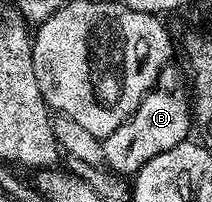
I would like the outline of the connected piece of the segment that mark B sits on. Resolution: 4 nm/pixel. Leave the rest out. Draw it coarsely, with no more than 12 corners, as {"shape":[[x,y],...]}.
{"shape":[[174,66],[101,141],[103,163],[135,175],[189,141],[190,94]]}

